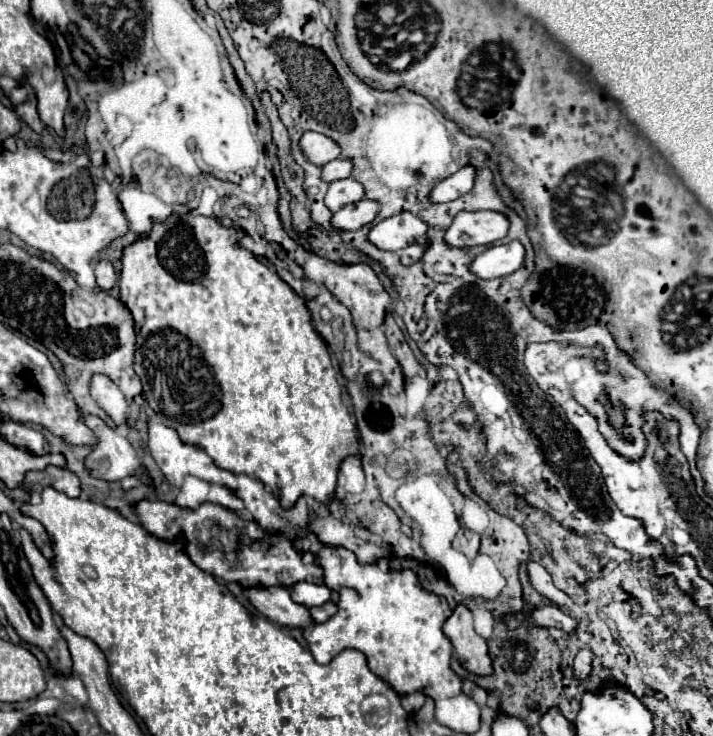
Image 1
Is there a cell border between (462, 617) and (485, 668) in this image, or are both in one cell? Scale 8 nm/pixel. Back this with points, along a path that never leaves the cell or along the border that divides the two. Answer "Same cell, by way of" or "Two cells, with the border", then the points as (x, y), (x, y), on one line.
Same cell, by way of (476, 642)

